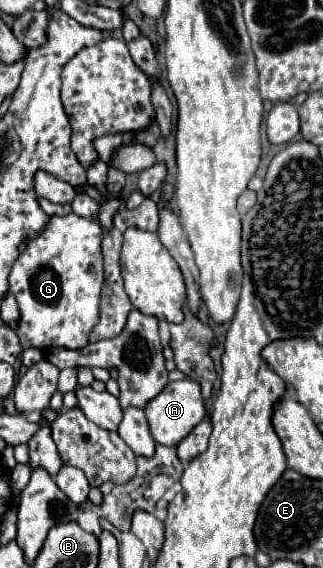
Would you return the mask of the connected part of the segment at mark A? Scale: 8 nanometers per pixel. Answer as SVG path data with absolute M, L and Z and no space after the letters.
M189 378L179 382L169 382L163 388L163 392L145 406L145 414L147 414L147 422L151 426L151 436L155 438L155 442L165 446L177 446L207 414L203 396L201 396L201 386Z

